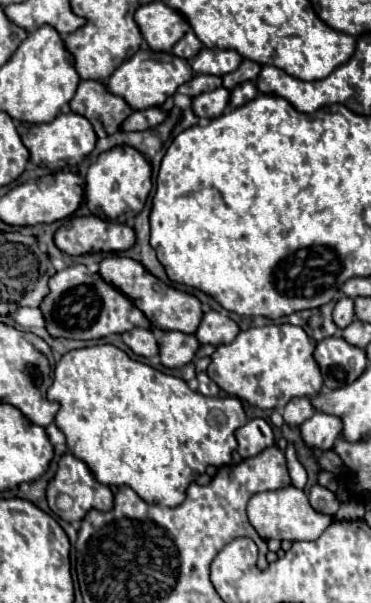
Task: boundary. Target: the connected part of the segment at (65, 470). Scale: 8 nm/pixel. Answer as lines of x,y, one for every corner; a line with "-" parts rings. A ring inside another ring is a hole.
67,452
67,454
61,456
61,460
59,460
59,470
57,470
55,478
53,478
53,480
49,482
49,486
47,486
47,504
49,504
49,508
51,508
61,520
65,520
65,522
79,522
89,510
99,510
99,512
111,510
111,508
113,508
113,492
109,490
109,486
99,484
99,482
93,478
93,474
91,474
91,470
87,468
85,462
81,462
81,460
75,458
71,452
-
59,494
67,494
67,496
73,498
73,506
71,506
69,510
59,510
59,508
57,508
55,500
57,500

